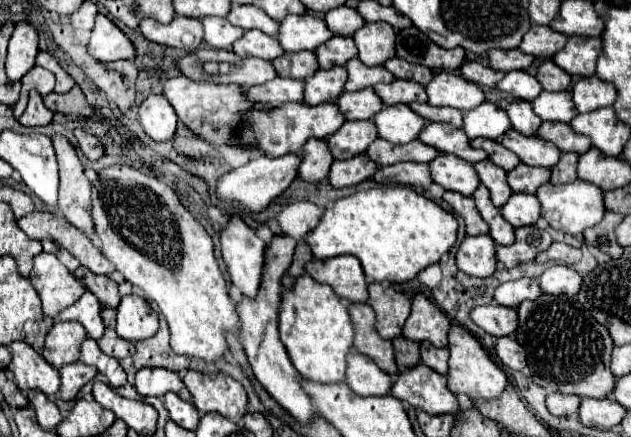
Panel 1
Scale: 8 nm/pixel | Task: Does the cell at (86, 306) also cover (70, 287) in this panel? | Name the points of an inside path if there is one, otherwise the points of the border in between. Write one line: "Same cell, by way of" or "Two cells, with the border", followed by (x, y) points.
Two cells, with the border (57, 319), (58, 314), (72, 306), (74, 302), (77, 302), (87, 289)

